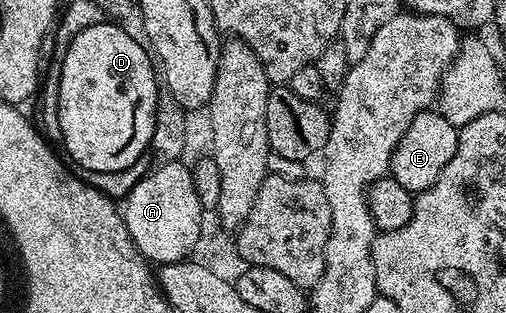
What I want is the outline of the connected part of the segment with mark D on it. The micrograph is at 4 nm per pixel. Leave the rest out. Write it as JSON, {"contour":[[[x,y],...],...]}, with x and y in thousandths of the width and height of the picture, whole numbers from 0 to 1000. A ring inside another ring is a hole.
{"contour":[[[206,61],[194,80],[168,89],[136,137],[121,201],[117,390],[123,473],[132,473],[154,537],[215,550],[247,543],[259,521],[269,521],[275,498],[289,492],[300,460],[304,355],[316,281],[310,208],[294,157],[251,112],[233,73]]]}

